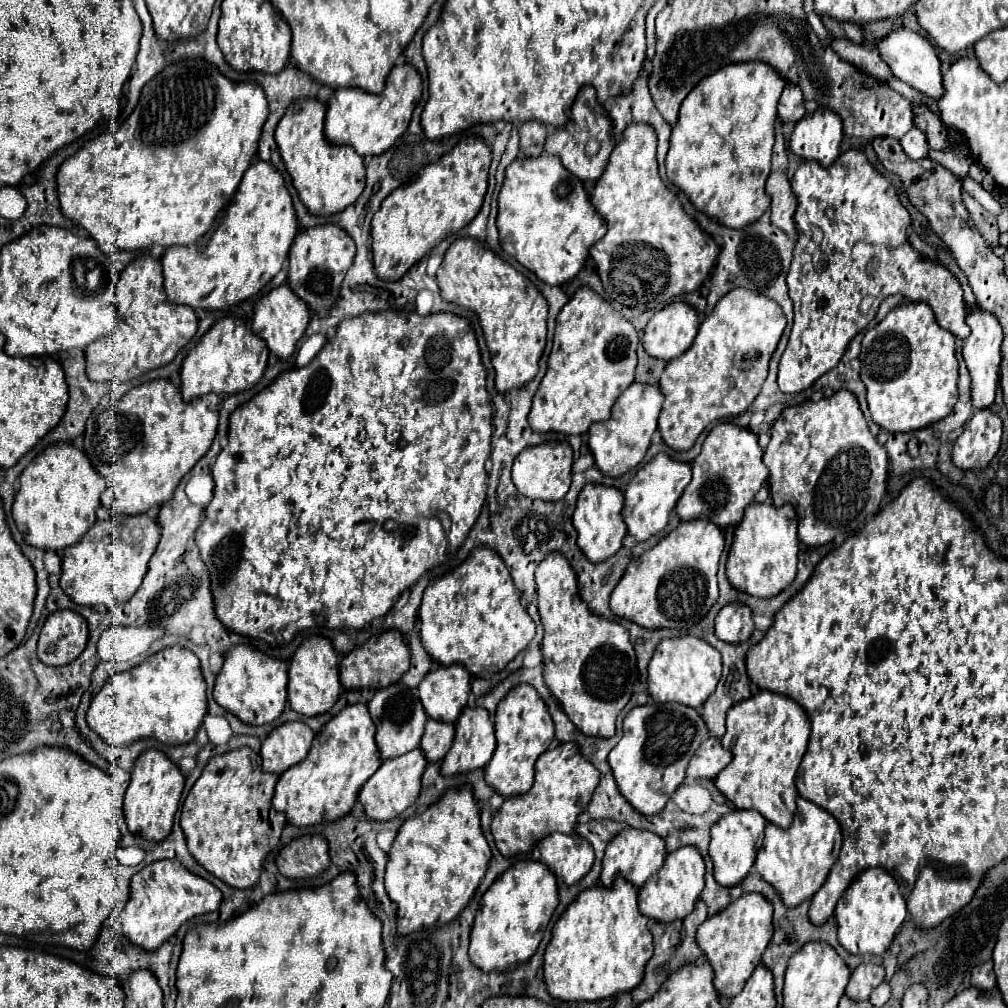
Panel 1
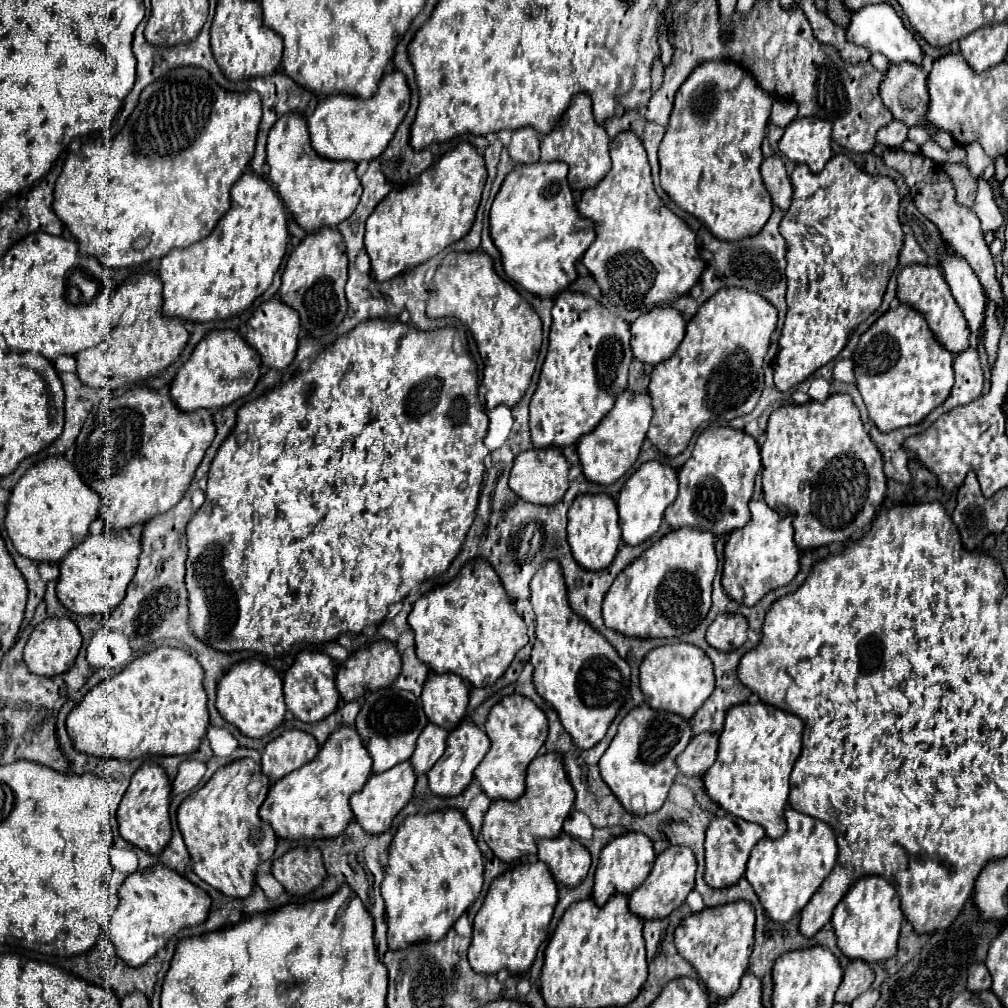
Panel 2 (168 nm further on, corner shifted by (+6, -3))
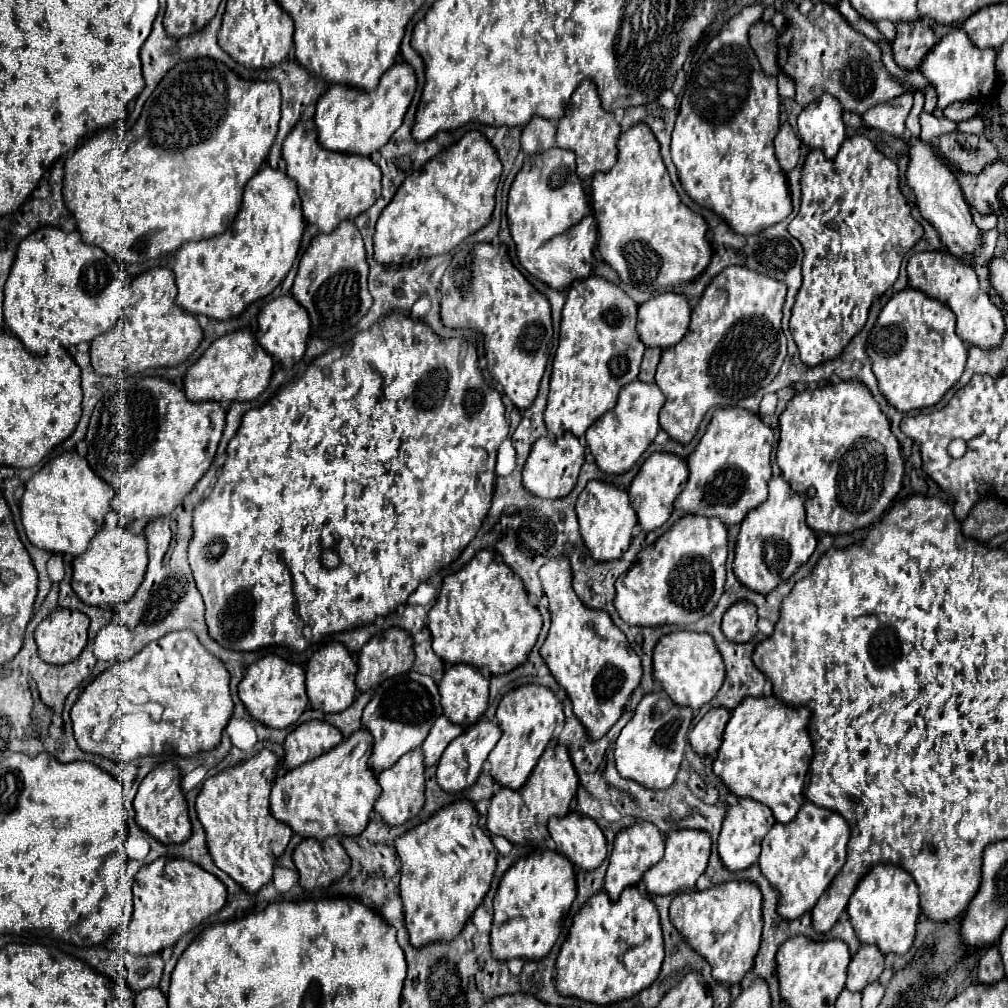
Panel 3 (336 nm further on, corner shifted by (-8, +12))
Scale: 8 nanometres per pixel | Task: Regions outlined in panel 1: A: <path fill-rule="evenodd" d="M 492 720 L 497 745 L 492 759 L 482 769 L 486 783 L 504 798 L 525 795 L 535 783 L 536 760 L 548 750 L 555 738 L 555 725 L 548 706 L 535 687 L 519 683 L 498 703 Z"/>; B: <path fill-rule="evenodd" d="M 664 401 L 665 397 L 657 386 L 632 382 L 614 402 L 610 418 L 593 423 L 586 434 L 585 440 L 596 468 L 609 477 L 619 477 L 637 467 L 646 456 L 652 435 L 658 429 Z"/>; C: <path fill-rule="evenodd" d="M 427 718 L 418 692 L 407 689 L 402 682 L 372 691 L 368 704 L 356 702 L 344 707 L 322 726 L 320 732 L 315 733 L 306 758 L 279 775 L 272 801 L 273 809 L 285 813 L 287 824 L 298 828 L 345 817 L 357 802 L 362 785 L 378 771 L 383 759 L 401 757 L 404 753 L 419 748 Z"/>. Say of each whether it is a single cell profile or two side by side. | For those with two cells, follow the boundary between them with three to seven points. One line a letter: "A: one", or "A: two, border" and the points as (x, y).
A: one
B: one
C: two, border (367, 704), (367, 709), (375, 727), (375, 742), (382, 759)

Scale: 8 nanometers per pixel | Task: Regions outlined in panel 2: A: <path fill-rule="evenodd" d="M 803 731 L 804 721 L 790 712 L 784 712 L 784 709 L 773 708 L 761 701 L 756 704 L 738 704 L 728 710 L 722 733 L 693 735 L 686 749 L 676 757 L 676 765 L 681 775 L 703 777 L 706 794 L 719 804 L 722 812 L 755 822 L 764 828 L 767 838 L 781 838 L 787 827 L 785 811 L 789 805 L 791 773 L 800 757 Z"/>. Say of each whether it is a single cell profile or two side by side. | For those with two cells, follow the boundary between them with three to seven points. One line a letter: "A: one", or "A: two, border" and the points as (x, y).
A: two, border (719, 734), (715, 759), (703, 774), (703, 777)

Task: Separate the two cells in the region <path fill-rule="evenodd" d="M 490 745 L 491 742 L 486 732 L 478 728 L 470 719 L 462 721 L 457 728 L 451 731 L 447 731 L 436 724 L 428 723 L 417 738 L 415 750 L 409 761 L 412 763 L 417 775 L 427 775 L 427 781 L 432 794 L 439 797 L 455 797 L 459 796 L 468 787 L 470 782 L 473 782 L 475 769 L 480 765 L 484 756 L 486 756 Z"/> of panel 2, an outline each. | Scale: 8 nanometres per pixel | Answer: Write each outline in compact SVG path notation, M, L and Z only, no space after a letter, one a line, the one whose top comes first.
M470 719L462 721L457 728L449 731L446 751L427 773L427 781L432 794L439 797L459 796L473 782L475 769L480 765L490 748L491 742L483 729Z
M428 723L420 733L415 744L415 750L409 758L417 775L427 775L446 751L449 731L441 726Z

